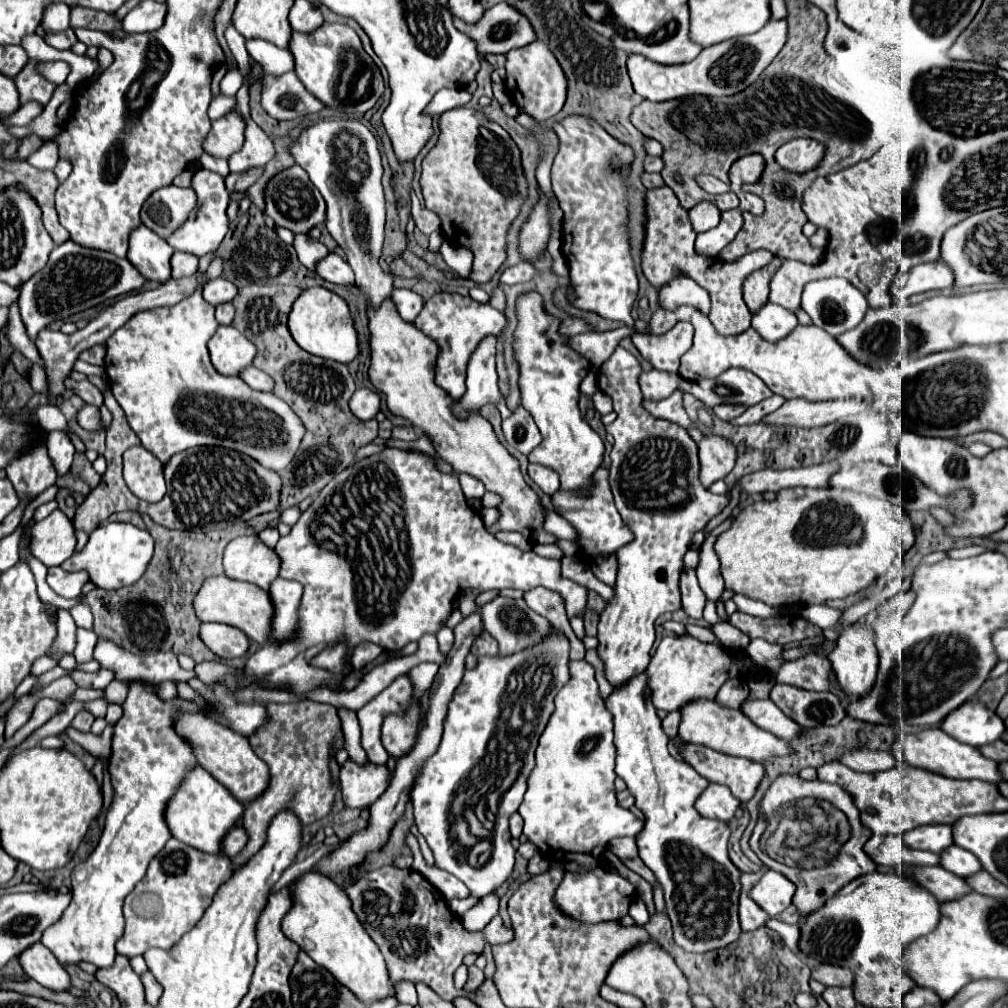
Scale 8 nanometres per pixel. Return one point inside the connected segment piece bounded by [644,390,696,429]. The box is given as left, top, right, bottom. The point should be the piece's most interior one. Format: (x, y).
(668, 409)

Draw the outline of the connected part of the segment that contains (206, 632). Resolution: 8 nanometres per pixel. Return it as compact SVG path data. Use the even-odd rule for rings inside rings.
M206 622L200 628L200 636L212 652L220 658L240 658L246 656L250 650L250 640L240 632L238 628L232 628L228 624L218 624L218 622Z

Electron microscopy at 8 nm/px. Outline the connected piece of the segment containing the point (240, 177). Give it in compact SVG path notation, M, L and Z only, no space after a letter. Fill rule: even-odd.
M252 168L248 172L240 172L240 174L228 174L226 176L226 188L228 192L234 190L248 190L252 184L258 182L258 178L264 174L264 168Z

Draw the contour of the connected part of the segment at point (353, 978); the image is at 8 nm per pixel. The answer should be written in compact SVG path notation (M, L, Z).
M306 872L292 886L294 906L288 916L282 920L282 930L292 936L292 940L308 952L308 956L326 968L340 984L344 984L358 1000L372 1004L394 996L394 988L390 984L390 974L384 962L380 948L366 934L360 920L352 912L350 900L344 890L324 878L322 874Z

